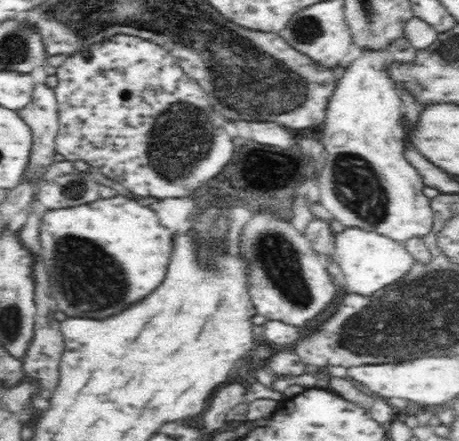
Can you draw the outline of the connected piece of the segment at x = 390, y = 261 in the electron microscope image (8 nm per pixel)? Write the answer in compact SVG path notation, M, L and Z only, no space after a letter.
M347 229L335 235L337 264L346 279L345 293L365 299L404 280L415 267L414 257L400 245L384 236L360 229Z

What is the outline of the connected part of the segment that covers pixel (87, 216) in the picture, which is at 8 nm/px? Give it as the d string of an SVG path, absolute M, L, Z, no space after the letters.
M124 196L46 211L39 223L39 256L52 294L60 294L59 311L100 319L148 296L166 274L168 234L154 210Z

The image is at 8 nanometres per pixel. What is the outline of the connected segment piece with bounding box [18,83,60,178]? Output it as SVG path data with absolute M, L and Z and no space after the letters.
M46 83L36 84L32 102L18 113L32 129L34 138L31 169L26 174L27 178L32 176L32 172L53 162L53 156L57 153L55 142L60 123L55 90Z

